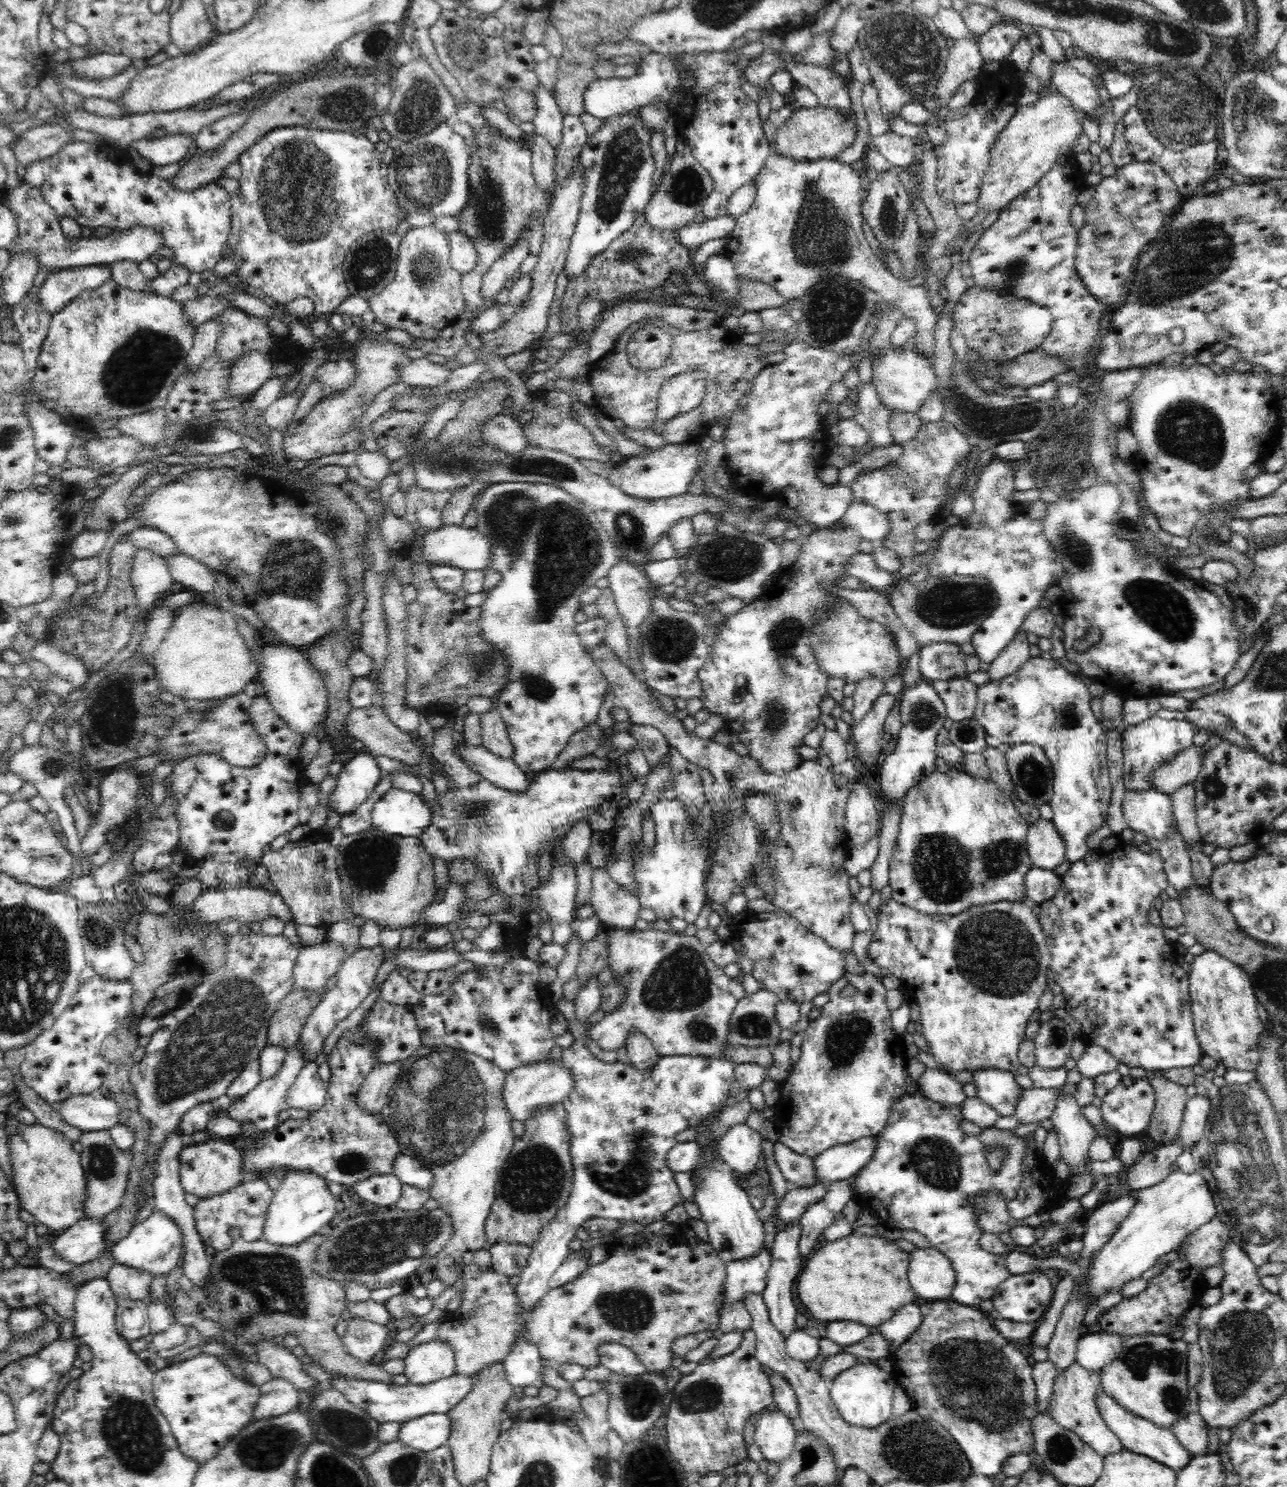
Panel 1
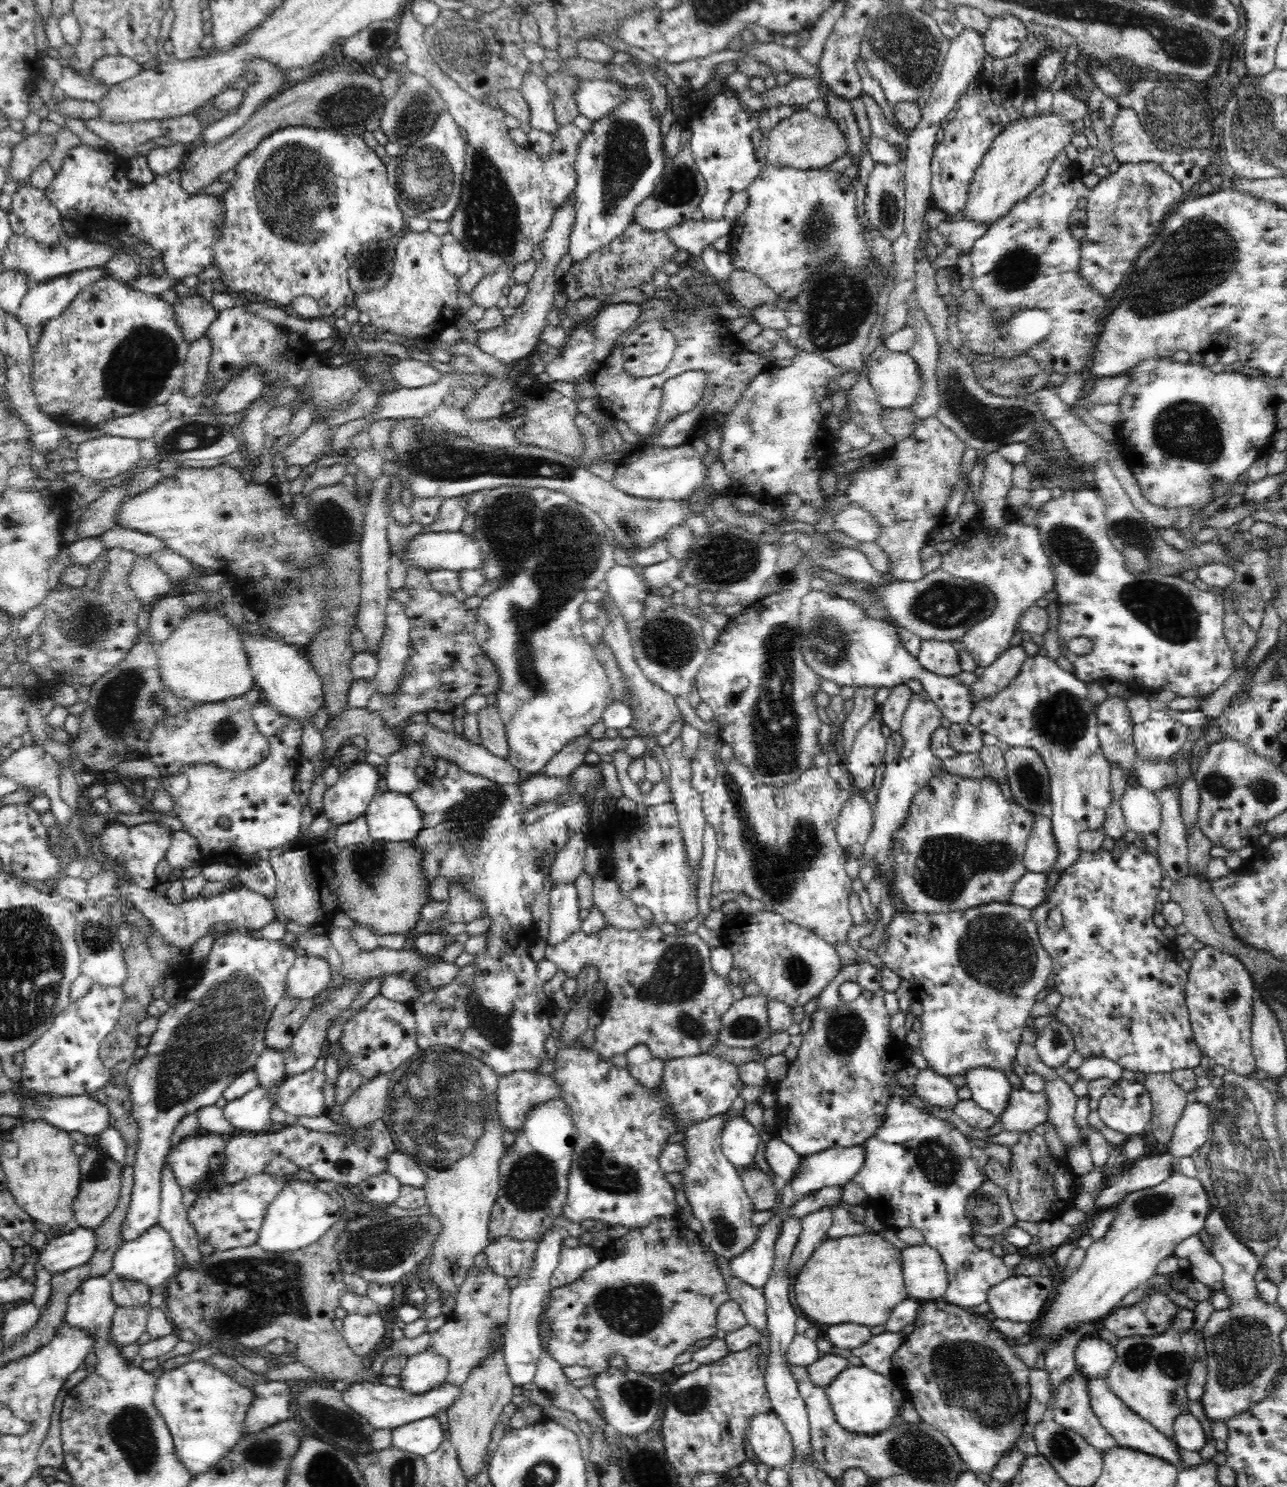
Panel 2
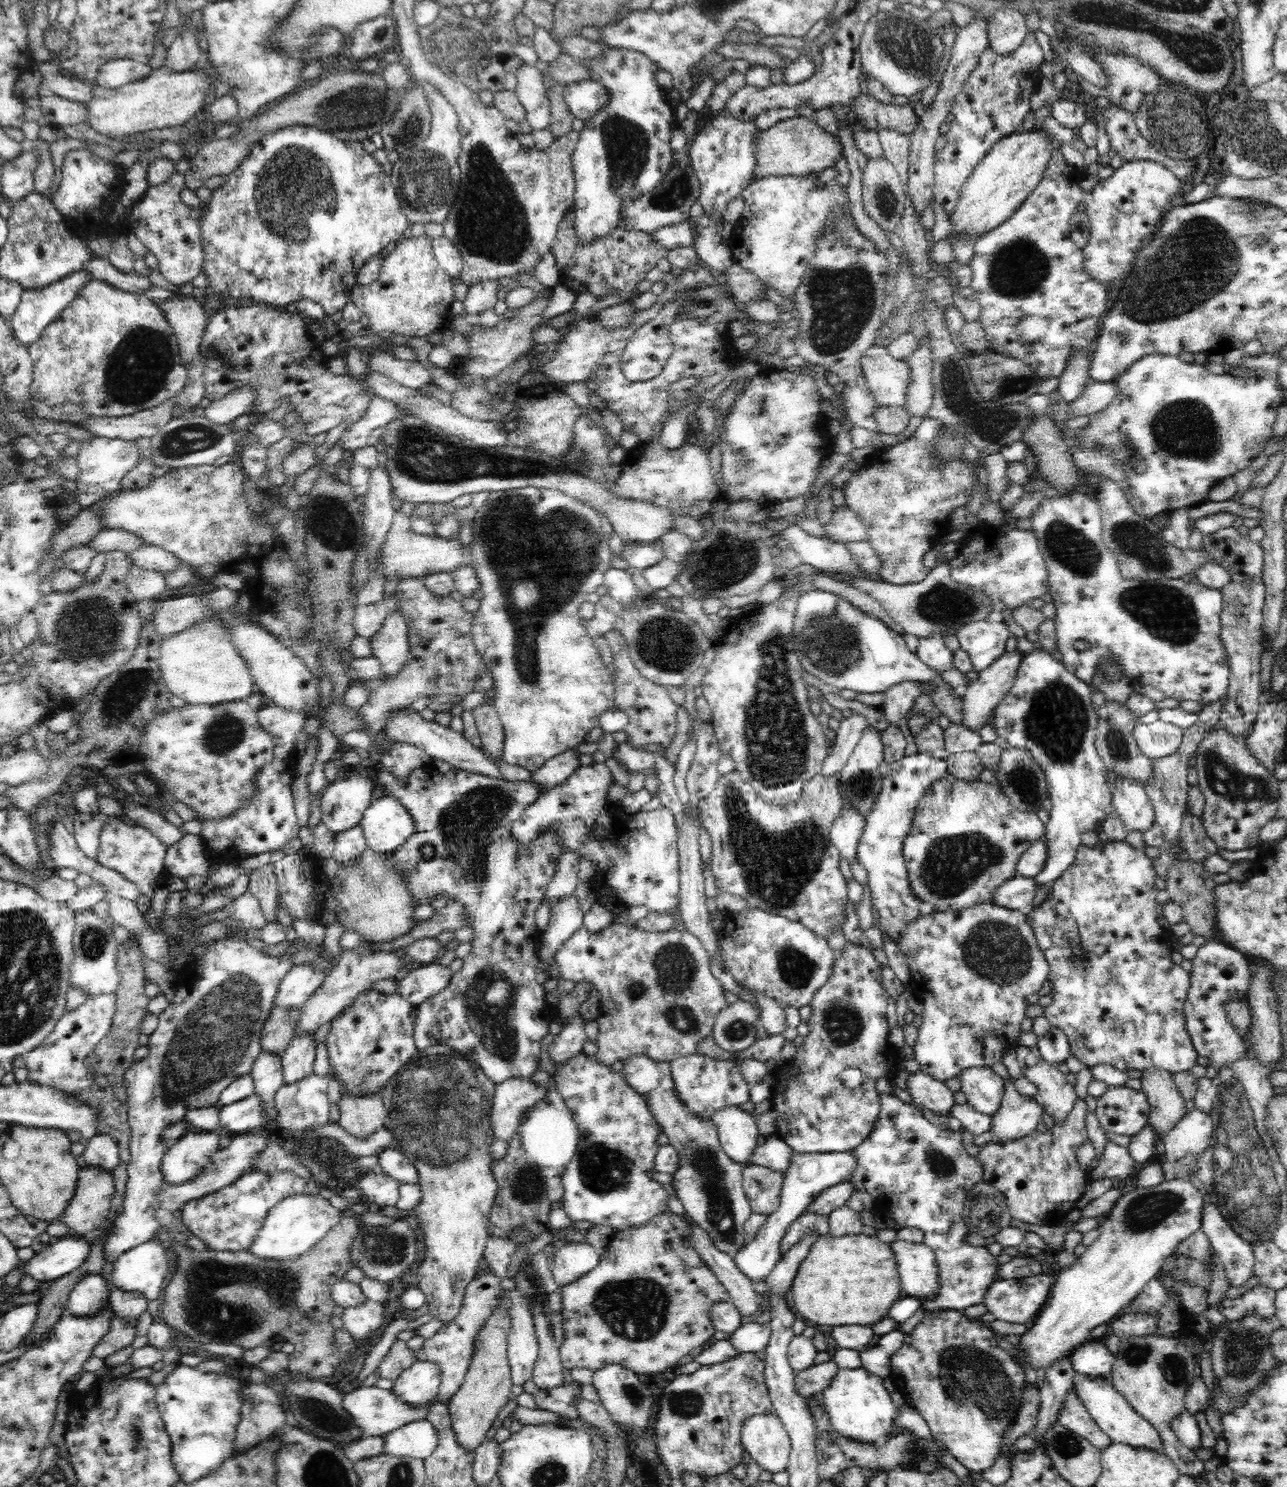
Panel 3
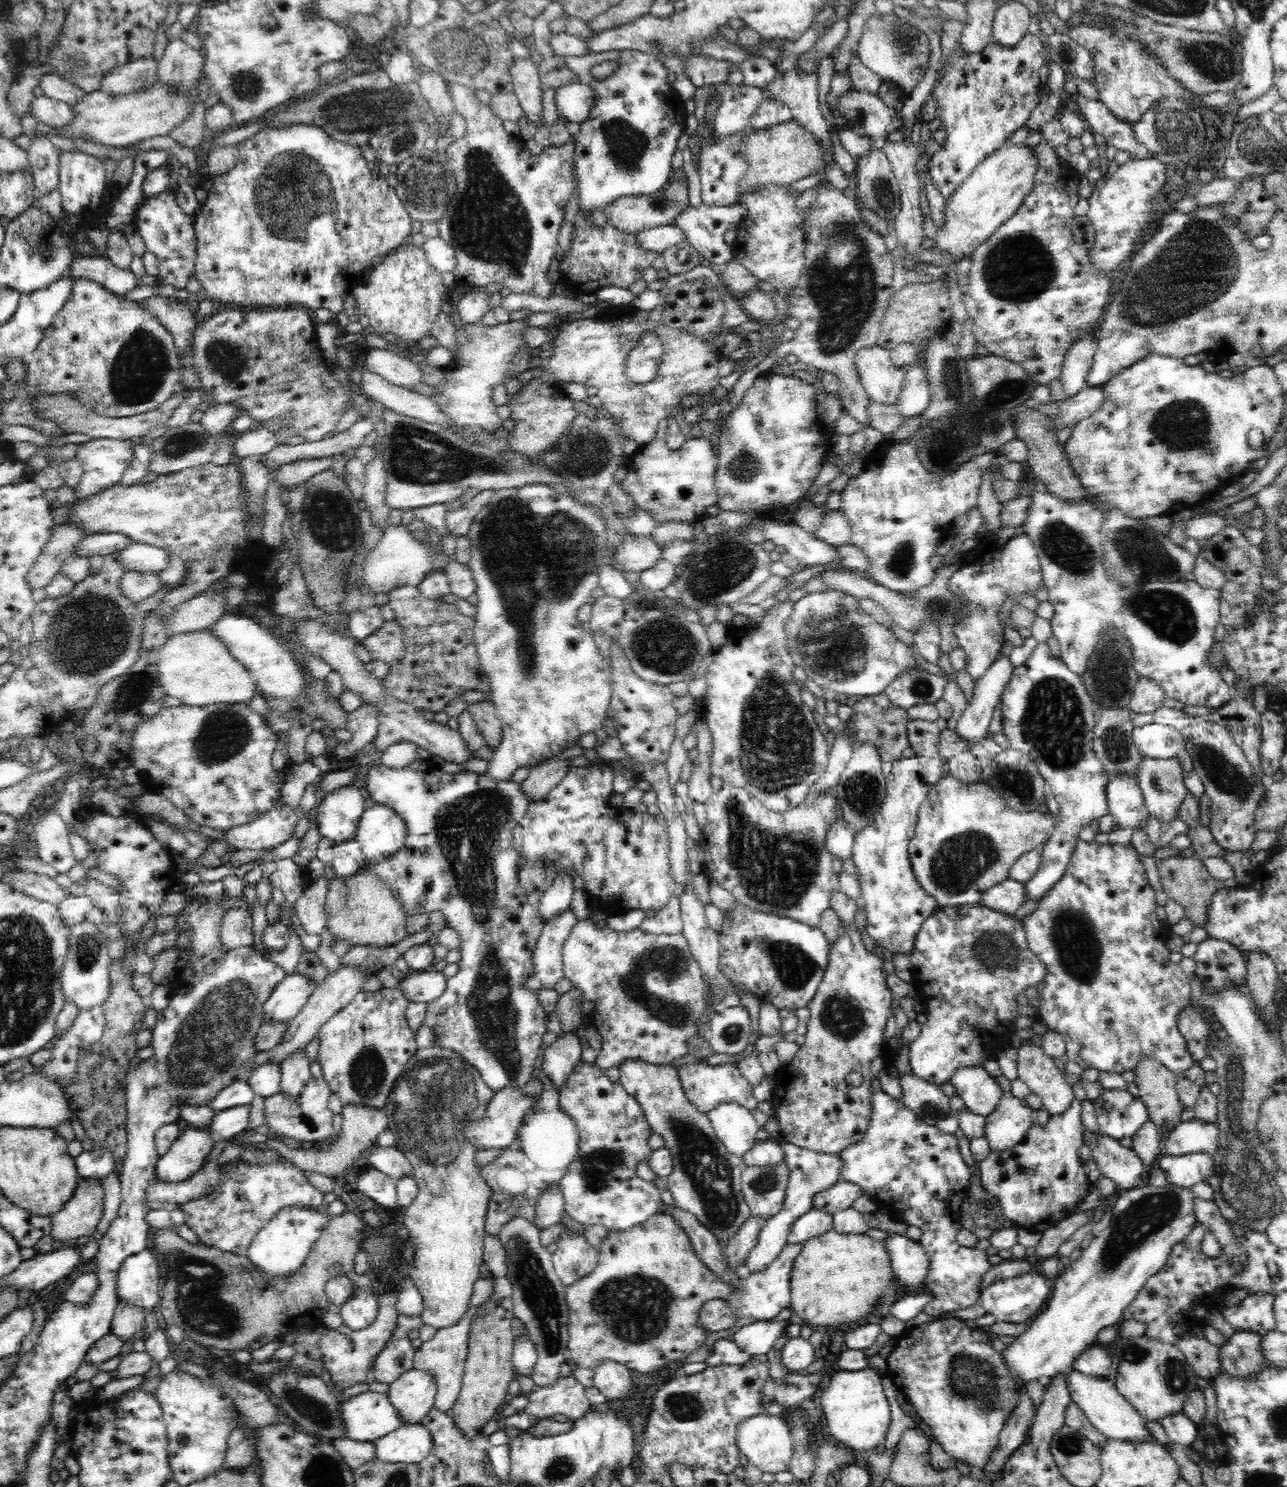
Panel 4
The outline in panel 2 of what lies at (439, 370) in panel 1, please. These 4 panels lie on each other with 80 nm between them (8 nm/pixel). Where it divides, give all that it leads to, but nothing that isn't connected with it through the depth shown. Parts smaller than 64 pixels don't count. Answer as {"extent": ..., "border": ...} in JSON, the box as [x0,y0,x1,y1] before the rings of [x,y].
{"extent":[388,358,443,388],"border":[[[396,358],[388,369],[390,369],[391,377],[406,388],[418,388],[432,384],[443,375],[430,363],[416,359],[399,360]]]}

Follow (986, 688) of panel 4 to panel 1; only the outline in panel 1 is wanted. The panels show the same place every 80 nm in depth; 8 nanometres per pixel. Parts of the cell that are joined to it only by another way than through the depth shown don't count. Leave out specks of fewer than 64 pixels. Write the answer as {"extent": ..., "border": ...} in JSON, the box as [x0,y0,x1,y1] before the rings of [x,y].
{"extent":[987,631,1030,681],"border":[[[1018,631],[1010,644],[990,663],[987,670],[989,681],[999,681],[1001,678],[1016,672],[1024,661],[1030,660],[1030,642],[1026,631]]]}

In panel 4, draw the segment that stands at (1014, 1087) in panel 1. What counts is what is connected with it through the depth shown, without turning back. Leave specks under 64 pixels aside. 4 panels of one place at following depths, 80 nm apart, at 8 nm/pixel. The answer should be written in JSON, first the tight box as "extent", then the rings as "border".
{"extent":[949,1065,1003,1117],"border":[[[982,1065],[958,1068],[949,1083],[954,1086],[955,1094],[962,1097],[968,1111],[981,1117],[994,1112],[1003,1095],[997,1078],[988,1074]]]}

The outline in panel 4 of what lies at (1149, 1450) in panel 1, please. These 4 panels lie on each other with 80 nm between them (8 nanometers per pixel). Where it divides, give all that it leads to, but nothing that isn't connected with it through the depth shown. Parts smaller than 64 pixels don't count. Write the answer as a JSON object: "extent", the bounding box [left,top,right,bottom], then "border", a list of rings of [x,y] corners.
{"extent":[1066,1370,1157,1442],"border":[[[1072,1370],[1066,1376],[1066,1383],[1068,1383],[1072,1401],[1082,1410],[1097,1431],[1102,1432],[1109,1440],[1157,1442],[1146,1425],[1147,1421],[1117,1391],[1115,1384],[1110,1383],[1108,1378],[1086,1376],[1077,1370]]]}

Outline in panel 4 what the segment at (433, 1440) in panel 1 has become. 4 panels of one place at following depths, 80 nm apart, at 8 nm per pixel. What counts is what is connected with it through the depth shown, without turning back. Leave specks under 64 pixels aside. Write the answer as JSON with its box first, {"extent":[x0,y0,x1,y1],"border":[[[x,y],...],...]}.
{"extent":[374,1424,433,1463],"border":[[[406,1424],[374,1441],[379,1462],[420,1463],[432,1451],[433,1437],[424,1424]]]}

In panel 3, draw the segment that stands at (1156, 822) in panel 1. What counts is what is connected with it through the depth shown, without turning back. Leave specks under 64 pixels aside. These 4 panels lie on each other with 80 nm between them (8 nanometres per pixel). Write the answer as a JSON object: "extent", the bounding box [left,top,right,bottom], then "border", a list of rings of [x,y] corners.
{"extent":[1112,777,1155,833],"border":[[[1117,777],[1112,788],[1112,806],[1122,819],[1126,830],[1140,830],[1142,833],[1155,823],[1154,809],[1148,798],[1144,785],[1133,778]]]}

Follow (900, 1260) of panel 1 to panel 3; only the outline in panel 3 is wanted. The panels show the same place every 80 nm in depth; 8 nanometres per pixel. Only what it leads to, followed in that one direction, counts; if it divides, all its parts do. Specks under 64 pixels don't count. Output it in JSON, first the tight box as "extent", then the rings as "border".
{"extent":[791,1234,904,1326],"border":[[[852,1234],[848,1236],[819,1235],[812,1244],[808,1256],[802,1260],[791,1286],[794,1308],[808,1324],[826,1326],[872,1326],[887,1317],[890,1306],[904,1296],[900,1286],[898,1265],[890,1243],[882,1242],[876,1234]]]}

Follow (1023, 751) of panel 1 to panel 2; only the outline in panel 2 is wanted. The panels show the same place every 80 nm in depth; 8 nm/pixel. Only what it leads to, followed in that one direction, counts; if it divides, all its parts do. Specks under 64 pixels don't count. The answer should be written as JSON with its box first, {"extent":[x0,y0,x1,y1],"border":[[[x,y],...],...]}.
{"extent":[1004,747,1050,813],"border":[[[1010,747],[1004,760],[1008,795],[1026,810],[1040,813],[1050,796],[1050,773],[1040,753],[1034,748]]]}

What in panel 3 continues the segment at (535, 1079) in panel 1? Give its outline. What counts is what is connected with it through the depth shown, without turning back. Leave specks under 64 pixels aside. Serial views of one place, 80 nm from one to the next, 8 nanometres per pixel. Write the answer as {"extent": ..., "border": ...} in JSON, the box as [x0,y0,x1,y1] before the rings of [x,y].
{"extent":[490,1078,546,1142],"border":[[[510,1078],[496,1085],[490,1108],[492,1142],[510,1142],[525,1119],[525,1114],[546,1096],[546,1092],[546,1084],[534,1084],[526,1078]]]}

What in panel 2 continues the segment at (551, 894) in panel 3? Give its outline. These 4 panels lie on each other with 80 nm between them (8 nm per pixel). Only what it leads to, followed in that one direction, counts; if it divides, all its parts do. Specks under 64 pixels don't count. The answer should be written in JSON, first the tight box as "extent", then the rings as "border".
{"extent":[551,830,589,886],"border":[[[582,830],[573,833],[564,848],[556,854],[554,862],[551,864],[552,886],[574,883],[576,877],[584,868],[584,852],[589,844],[586,843],[586,835]]]}

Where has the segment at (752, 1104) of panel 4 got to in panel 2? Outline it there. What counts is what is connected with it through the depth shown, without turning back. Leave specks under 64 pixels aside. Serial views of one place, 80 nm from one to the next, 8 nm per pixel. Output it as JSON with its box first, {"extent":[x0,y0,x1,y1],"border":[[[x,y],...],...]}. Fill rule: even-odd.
{"extent":[555,1047,745,1229],"border":[[[586,1047],[558,1049],[555,1056],[555,1080],[560,1085],[561,1097],[566,1101],[576,1129],[566,1205],[561,1213],[572,1222],[592,1219],[636,1229],[648,1226],[656,1218],[677,1214],[674,1187],[664,1178],[659,1165],[660,1152],[674,1140],[680,1128],[696,1121],[708,1120],[730,1110],[732,1102],[745,1086],[738,1075],[736,1064],[721,1060],[710,1053],[683,1056],[666,1060],[659,1089],[648,1089],[631,1076],[627,1068],[619,1068],[611,1061],[602,1060],[596,1050]],[[666,1108],[671,1108],[671,1115]]]}

